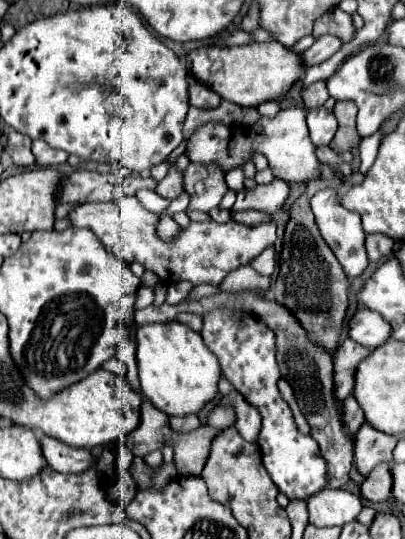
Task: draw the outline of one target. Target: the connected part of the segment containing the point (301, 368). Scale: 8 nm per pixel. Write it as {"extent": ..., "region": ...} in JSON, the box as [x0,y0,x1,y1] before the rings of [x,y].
{"extent":[134,291,354,487],"region":[[[244,291],[244,293],[216,293],[210,297],[204,297],[200,301],[182,301],[178,305],[150,305],[146,309],[140,309],[134,313],[134,321],[136,325],[148,325],[148,323],[168,323],[172,319],[176,319],[178,313],[182,311],[192,311],[192,313],[206,313],[218,305],[222,305],[222,299],[228,299],[232,309],[242,309],[242,311],[252,311],[260,321],[264,321],[274,333],[276,333],[276,347],[278,347],[278,363],[282,369],[282,377],[294,387],[296,391],[296,399],[300,405],[300,411],[304,413],[306,421],[312,427],[312,437],[318,441],[320,445],[320,453],[328,465],[328,487],[342,487],[350,477],[350,467],[352,467],[352,459],[354,459],[354,447],[352,441],[346,437],[338,413],[336,413],[336,405],[332,399],[332,389],[334,389],[334,367],[332,361],[328,357],[328,353],[324,353],[324,349],[320,345],[314,345],[306,331],[302,329],[302,325],[296,321],[296,317],[282,307],[280,303],[274,301],[266,301],[264,297],[260,297],[256,291]]]}

